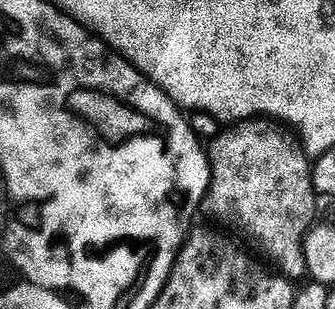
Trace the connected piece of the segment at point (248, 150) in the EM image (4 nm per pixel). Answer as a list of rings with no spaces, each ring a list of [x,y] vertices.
[[[259,116],[249,119],[245,122],[237,124],[230,124],[225,127],[223,134],[218,134],[214,138],[214,143],[209,143],[208,157],[210,160],[210,187],[206,193],[206,200],[204,203],[205,213],[210,213],[218,223],[223,227],[239,226],[246,234],[251,234],[258,242],[263,242],[266,245],[266,250],[283,266],[285,273],[291,279],[298,280],[298,277],[303,277],[306,274],[306,252],[303,249],[307,234],[310,233],[312,227],[315,225],[314,213],[318,210],[319,195],[316,193],[316,174],[312,169],[310,170],[311,155],[308,153],[305,145],[300,141],[299,135],[293,129],[287,128],[283,123],[277,120],[271,120],[265,116]]]

